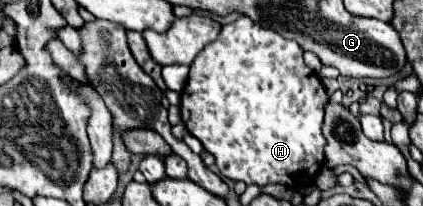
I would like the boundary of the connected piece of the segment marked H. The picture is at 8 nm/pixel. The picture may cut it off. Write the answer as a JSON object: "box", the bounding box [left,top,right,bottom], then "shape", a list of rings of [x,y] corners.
{"box":[180,16,326,190],"shape":[[[240,16],[236,22],[226,24],[220,38],[194,58],[180,96],[180,114],[188,132],[214,154],[220,176],[260,186],[280,182],[300,190],[312,184],[314,176],[324,166],[326,138],[322,134],[322,124],[326,102],[326,88],[314,70],[304,64],[300,46],[276,34],[272,28],[256,26],[248,16]]]}

